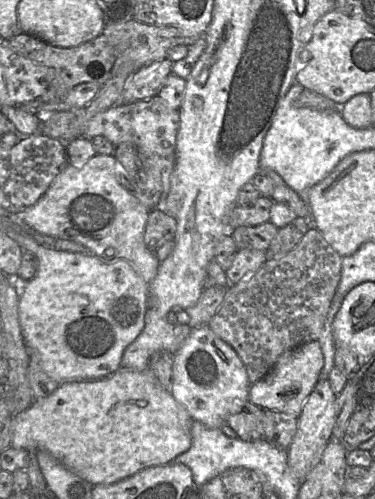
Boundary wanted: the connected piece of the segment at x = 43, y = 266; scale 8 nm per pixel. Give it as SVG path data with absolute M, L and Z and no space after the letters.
M41 244L33 254L38 258L38 269L19 297L18 315L26 346L37 353L45 373L60 384L101 379L119 370L125 349L144 329L149 284L125 259L107 260Z

